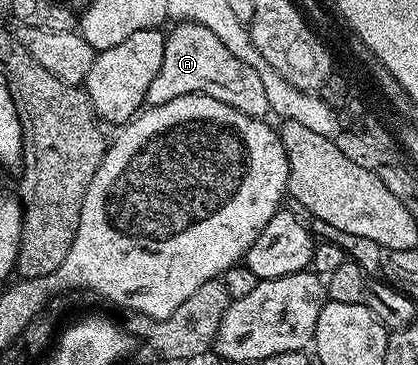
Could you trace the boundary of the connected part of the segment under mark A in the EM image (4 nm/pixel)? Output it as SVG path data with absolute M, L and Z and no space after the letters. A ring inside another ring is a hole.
M179 23L174 27L172 33L166 34L161 71L157 71L153 83L149 83L148 106L169 103L169 99L181 95L204 93L213 99L221 99L221 103L229 103L229 107L250 117L263 119L268 116L271 104L265 99L265 83L261 83L258 68L241 63L241 59L237 59L211 29L190 23Z

